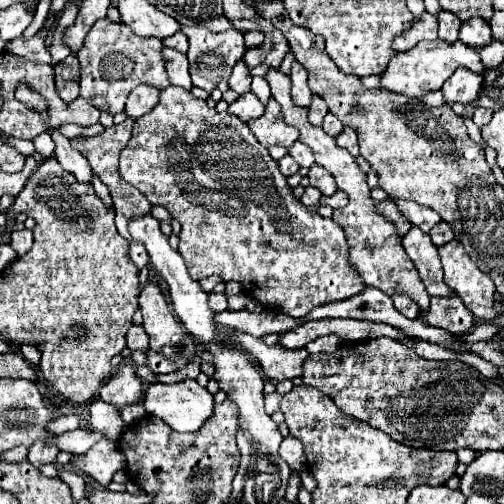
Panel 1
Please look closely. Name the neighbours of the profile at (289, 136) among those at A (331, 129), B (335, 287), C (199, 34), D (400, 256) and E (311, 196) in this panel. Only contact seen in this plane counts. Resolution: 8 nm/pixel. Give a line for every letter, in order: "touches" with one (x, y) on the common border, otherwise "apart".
A: apart
B: touches (255, 136)
C: apart
D: touches (283, 118)
E: apart

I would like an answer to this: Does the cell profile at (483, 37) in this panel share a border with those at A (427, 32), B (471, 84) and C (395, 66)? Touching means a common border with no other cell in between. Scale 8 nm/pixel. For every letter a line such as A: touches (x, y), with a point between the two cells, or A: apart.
A: apart
B: apart
C: touches (468, 45)

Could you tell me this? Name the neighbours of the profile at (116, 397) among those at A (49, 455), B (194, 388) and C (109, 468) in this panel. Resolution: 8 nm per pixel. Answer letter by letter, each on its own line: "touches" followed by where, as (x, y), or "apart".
A: apart
B: touches (143, 393)
C: apart

